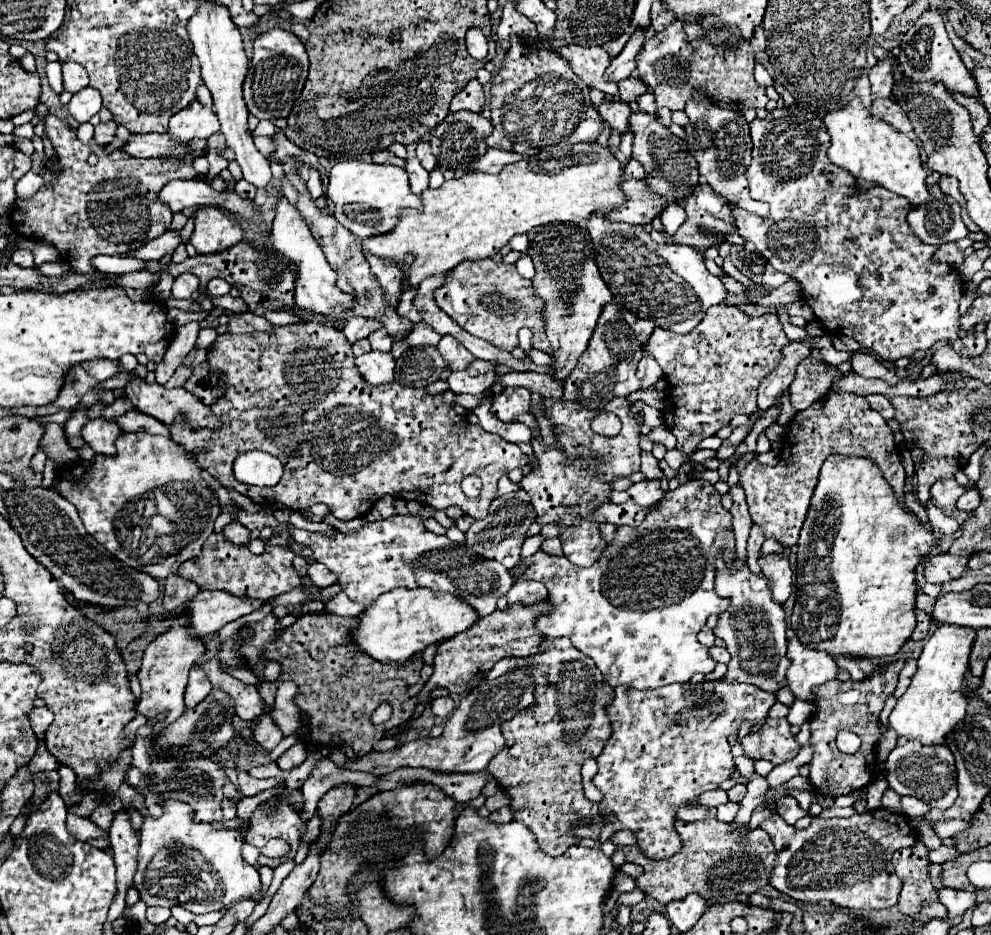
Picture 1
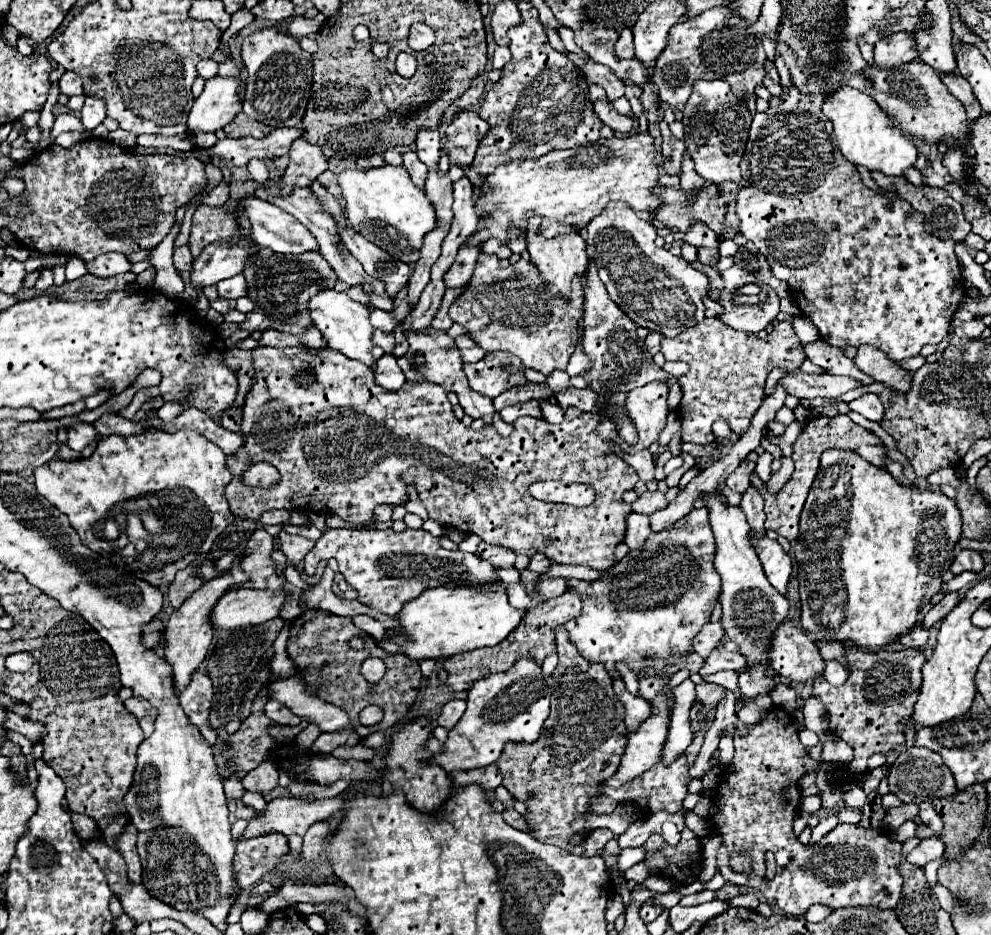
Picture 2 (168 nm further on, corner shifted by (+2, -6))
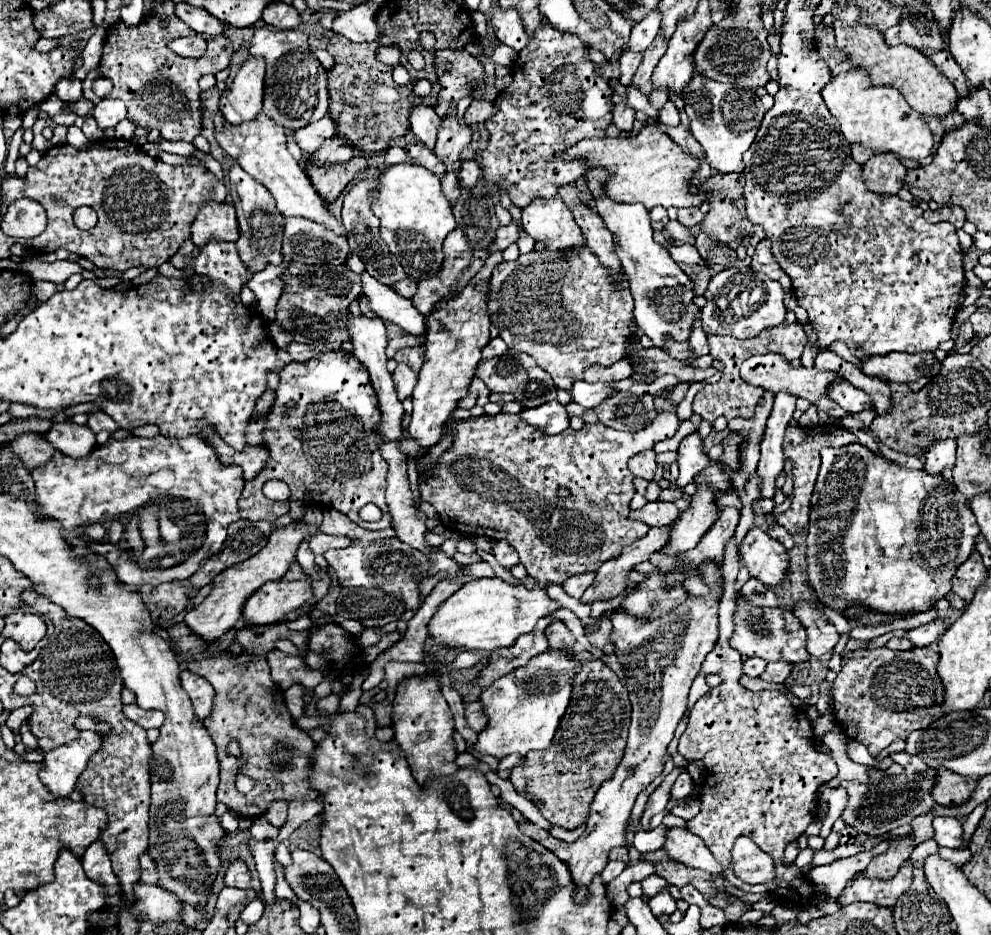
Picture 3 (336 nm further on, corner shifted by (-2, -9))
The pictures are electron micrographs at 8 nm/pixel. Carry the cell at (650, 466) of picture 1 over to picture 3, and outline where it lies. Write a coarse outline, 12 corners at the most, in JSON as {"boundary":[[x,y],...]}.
{"boundary":[[644,450],[628,460],[634,476],[654,480],[656,452]]}

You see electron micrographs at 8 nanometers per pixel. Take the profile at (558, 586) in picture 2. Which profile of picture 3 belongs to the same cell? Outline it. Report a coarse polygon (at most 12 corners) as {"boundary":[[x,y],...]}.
{"boundary":[[592,574],[570,576],[562,584],[564,592],[580,598],[594,582]]}

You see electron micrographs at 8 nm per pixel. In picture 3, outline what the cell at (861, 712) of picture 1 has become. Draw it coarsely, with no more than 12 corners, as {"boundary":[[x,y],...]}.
{"boundary":[[930,646],[842,656],[832,712],[868,752],[944,712]]}

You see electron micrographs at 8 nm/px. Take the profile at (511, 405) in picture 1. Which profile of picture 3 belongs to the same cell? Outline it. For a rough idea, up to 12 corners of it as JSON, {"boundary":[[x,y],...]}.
{"boundary":[[556,400],[524,408],[522,422],[544,434],[560,434],[570,422]]}

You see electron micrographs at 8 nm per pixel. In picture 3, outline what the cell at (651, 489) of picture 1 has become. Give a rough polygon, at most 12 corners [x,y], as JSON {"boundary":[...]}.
{"boundary":[[646,502],[630,518],[648,526],[666,526],[680,510],[672,502]]}

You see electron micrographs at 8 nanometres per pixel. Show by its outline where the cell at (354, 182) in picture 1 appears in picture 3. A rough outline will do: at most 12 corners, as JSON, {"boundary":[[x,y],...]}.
{"boundary":[[418,164],[380,174],[370,208],[410,278],[438,272],[456,228]]}

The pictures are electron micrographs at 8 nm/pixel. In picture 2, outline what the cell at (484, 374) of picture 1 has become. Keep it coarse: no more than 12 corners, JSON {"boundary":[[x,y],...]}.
{"boundary":[[492,351],[464,365],[470,387],[498,397],[526,385],[524,363]]}

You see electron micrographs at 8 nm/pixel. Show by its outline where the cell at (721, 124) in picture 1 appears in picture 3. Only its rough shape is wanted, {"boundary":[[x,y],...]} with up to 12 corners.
{"boundary":[[694,74],[680,96],[690,132],[720,174],[766,112],[756,92]]}

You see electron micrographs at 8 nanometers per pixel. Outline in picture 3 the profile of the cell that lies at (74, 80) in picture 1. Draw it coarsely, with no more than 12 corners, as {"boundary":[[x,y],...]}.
{"boundary":[[62,78],[54,94],[64,102],[82,98],[82,82]]}

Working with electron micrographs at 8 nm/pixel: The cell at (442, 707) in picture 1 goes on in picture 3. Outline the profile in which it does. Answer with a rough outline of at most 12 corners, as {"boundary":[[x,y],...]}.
{"boundary":[[480,702],[466,706],[466,722],[474,732],[486,726]]}

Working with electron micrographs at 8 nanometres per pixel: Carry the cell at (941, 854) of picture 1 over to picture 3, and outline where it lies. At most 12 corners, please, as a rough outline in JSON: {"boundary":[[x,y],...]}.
{"boundary":[[936,840],[918,844],[910,860],[914,868],[924,868],[924,860],[938,852]]}

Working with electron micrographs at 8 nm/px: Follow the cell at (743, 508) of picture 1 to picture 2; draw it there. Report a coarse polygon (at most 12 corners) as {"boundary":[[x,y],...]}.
{"boundary":[[742,461],[726,479],[726,487],[744,493],[756,463]]}

